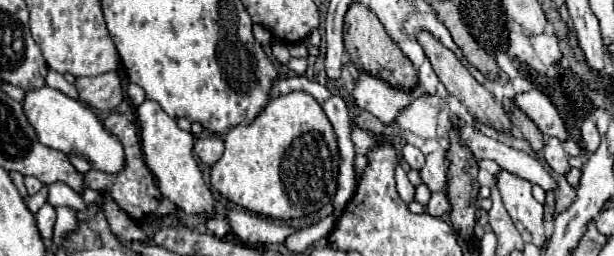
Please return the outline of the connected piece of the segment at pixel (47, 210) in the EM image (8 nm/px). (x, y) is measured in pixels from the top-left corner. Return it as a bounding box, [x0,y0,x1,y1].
[37,203,55,239]

